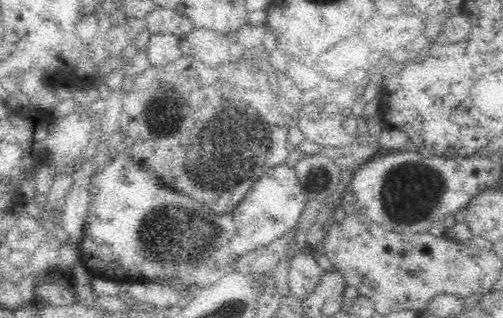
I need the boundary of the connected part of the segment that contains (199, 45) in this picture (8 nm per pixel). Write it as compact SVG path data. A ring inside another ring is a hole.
M195 27L186 35L185 46L191 54L207 64L227 61L240 49L235 37L202 27Z

